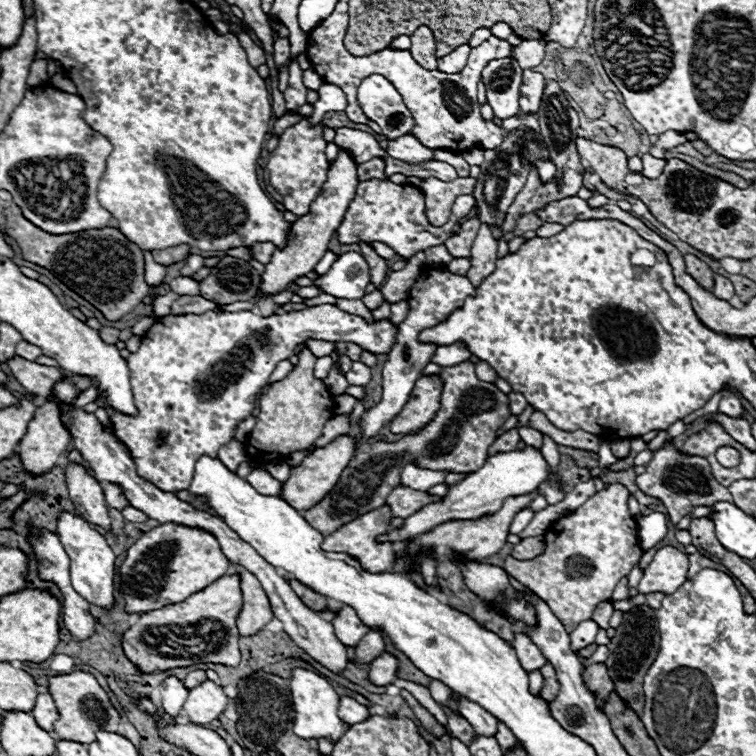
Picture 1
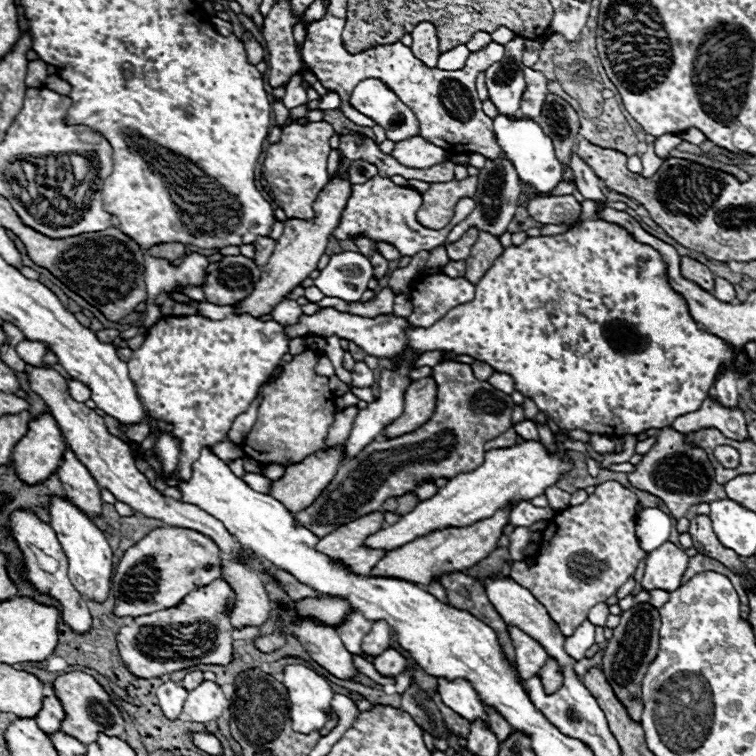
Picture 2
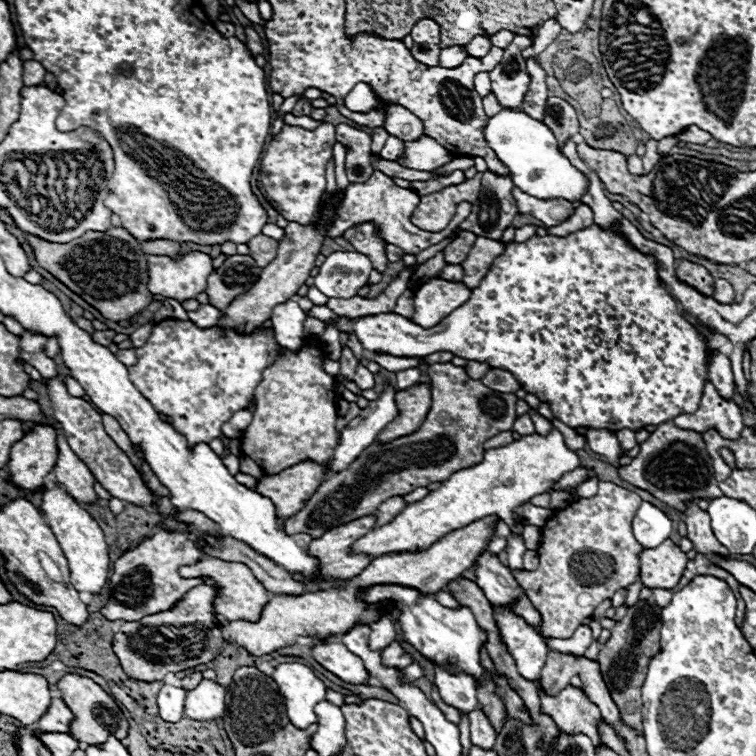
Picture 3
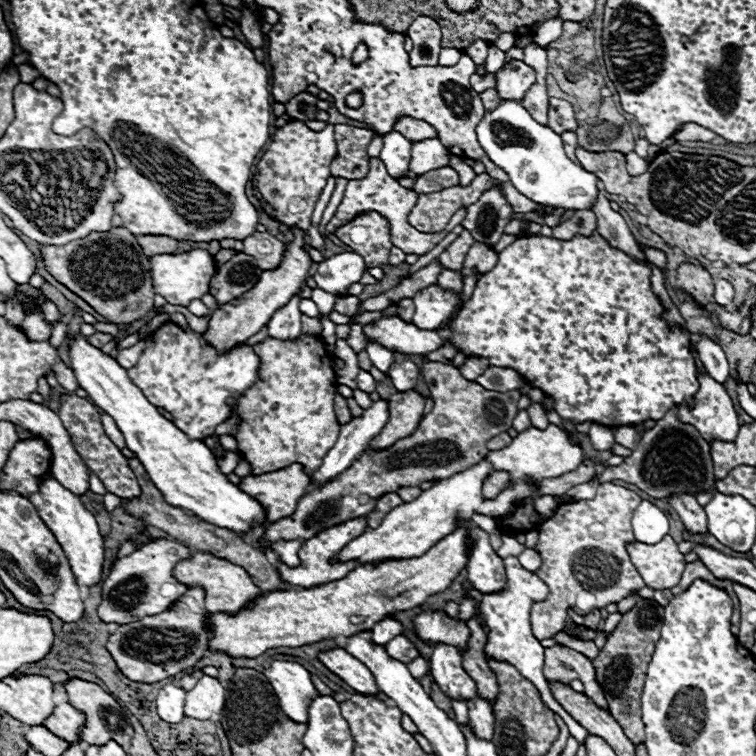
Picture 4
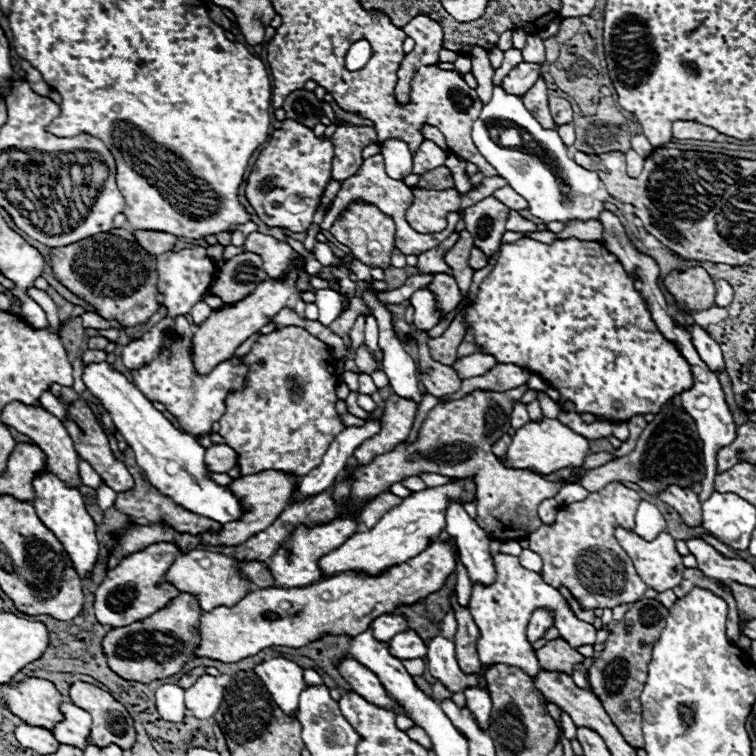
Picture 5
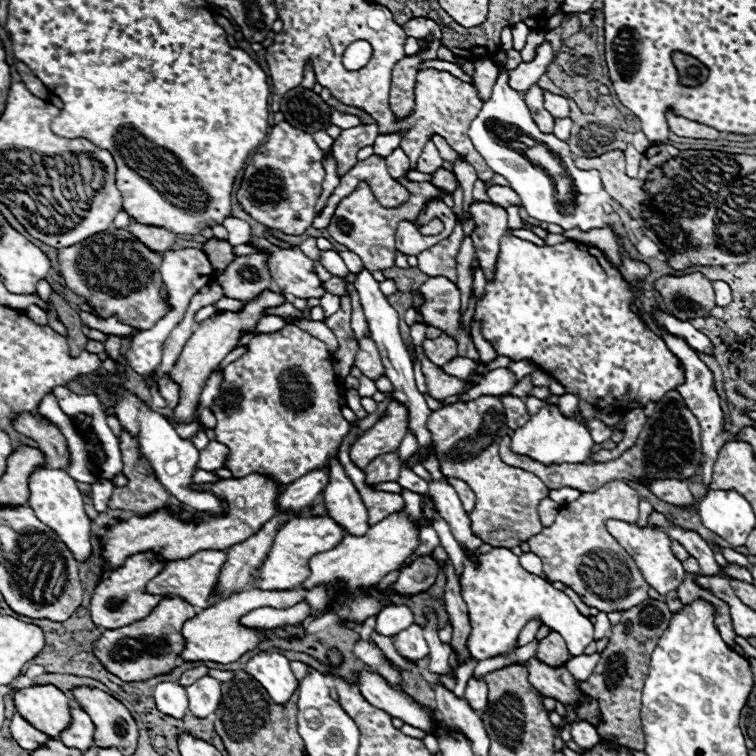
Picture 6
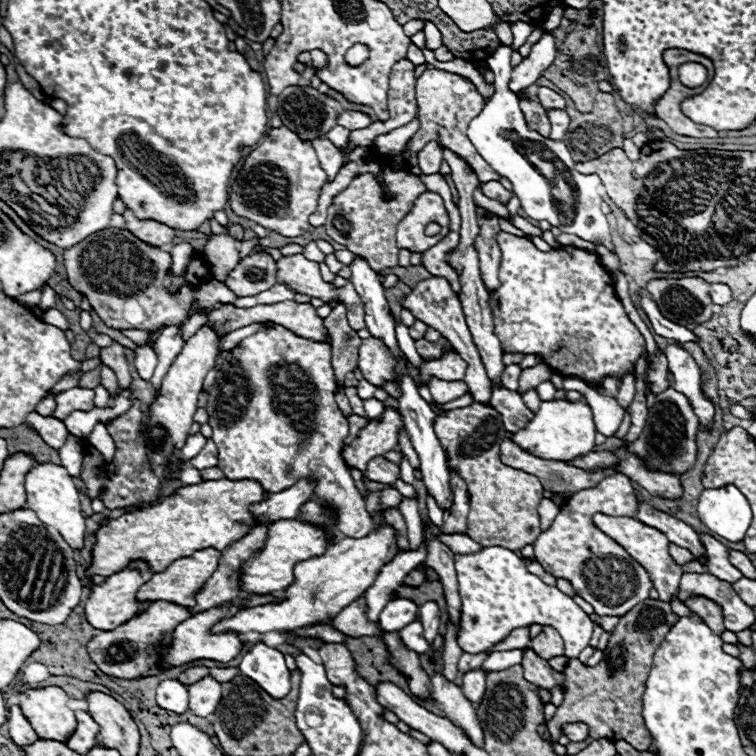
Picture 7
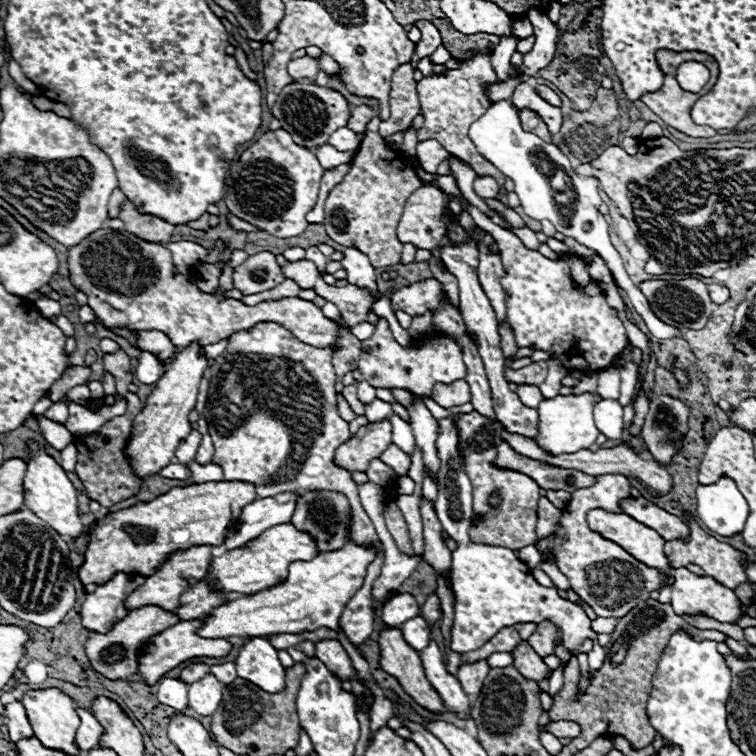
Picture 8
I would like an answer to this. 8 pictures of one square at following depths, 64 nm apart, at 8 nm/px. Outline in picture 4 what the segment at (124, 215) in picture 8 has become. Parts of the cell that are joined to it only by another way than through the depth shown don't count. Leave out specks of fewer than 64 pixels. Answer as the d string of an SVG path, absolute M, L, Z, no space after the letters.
M138 236L138 244L142 246L142 252L146 256L174 254L178 248L178 242L174 238L166 238L166 236Z

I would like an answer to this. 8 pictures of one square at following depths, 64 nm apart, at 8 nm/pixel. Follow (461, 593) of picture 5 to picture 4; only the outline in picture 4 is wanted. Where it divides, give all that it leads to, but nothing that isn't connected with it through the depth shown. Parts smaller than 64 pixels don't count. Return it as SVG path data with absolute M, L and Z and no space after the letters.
M467 594L462 595L459 600L458 618L450 618L446 612L426 608L418 612L412 618L412 628L418 640L436 646L436 644L450 644L458 652L466 650L470 640L470 628L466 626L466 620L474 618L474 604L472 598Z

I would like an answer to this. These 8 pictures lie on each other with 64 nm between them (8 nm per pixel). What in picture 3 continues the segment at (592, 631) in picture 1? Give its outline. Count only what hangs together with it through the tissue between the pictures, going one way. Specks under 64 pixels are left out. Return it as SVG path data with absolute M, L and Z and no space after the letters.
M582 624L576 634L572 638L566 638L566 640L558 640L558 638L550 638L548 646L550 648L556 648L558 652L564 652L564 654L572 654L576 658L584 656L584 650L594 642L592 638L592 630L588 624Z

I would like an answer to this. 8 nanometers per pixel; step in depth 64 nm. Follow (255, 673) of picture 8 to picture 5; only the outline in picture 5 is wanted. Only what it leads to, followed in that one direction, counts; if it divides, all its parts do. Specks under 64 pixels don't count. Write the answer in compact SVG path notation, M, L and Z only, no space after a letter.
M272 658L258 664L254 672L262 678L262 682L266 682L266 688L276 704L286 714L298 716L298 696L304 688L308 688L304 670L286 658Z

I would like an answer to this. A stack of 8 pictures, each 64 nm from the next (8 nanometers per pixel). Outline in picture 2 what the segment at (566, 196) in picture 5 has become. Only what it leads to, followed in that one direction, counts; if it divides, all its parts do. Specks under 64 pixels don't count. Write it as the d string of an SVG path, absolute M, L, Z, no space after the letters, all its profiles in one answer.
M498 114L494 120L494 134L498 138L498 144L500 148L506 152L506 156L516 164L516 170L518 170L518 176L522 178L524 184L532 184L536 190L542 190L542 192L550 192L562 178L570 178L574 180L574 174L572 170L568 168L568 172L564 174L564 168L562 164L554 158L554 148L552 148L552 142L550 138L542 132L542 128L532 122L532 120L518 120L518 122L512 122L510 118Z

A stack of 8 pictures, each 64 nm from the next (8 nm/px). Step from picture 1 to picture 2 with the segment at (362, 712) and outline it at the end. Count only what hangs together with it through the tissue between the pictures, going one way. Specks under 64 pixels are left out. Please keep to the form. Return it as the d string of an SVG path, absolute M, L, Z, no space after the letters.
M336 694L334 696L334 702L332 702L332 708L338 710L338 716L340 716L340 724L336 726L336 732L338 734L344 734L344 730L358 718L360 710L356 706L356 702L344 694Z

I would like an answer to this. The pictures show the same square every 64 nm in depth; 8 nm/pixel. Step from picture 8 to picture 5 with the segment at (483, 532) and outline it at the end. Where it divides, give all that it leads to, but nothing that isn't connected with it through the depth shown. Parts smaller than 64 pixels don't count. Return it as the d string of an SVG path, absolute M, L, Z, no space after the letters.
M526 386L512 388L508 392L474 390L460 400L448 400L436 404L426 420L420 426L418 440L408 444L400 442L394 450L380 454L370 464L358 464L352 476L346 476L350 482L350 512L364 508L364 504L376 498L380 492L390 490L392 484L402 482L408 476L418 476L420 472L432 472L448 478L474 476L476 478L477 515L476 522L490 532L496 540L518 540L526 538L538 526L542 526L538 518L538 502L544 498L556 496L560 492L560 484L546 482L542 476L530 474L528 470L514 470L502 466L494 452L492 444L510 430L510 414L508 408L512 402L520 400L526 392Z

